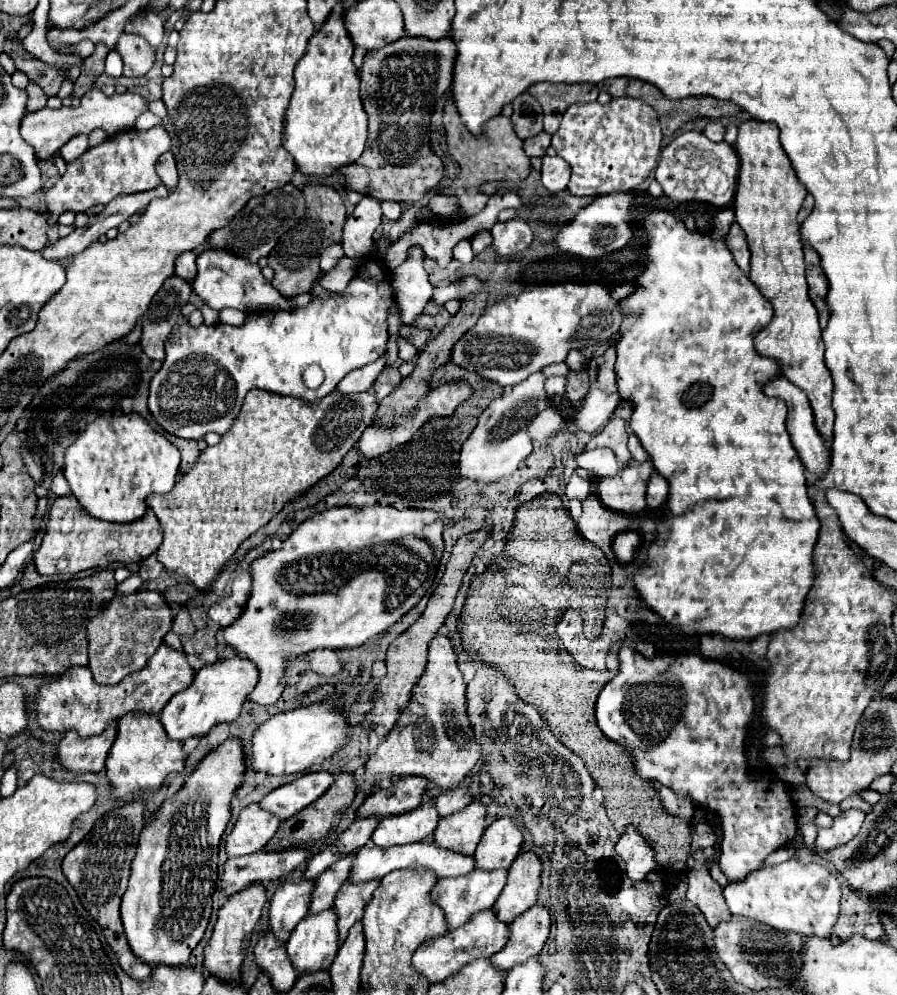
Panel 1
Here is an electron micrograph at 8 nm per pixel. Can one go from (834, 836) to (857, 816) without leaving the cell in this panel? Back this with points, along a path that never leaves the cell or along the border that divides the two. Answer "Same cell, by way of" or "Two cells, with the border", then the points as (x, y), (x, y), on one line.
Same cell, by way of (845, 824)

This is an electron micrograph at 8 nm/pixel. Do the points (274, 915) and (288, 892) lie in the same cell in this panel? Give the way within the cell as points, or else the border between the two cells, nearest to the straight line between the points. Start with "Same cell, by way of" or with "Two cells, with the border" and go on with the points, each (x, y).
Same cell, by way of (279, 904)

